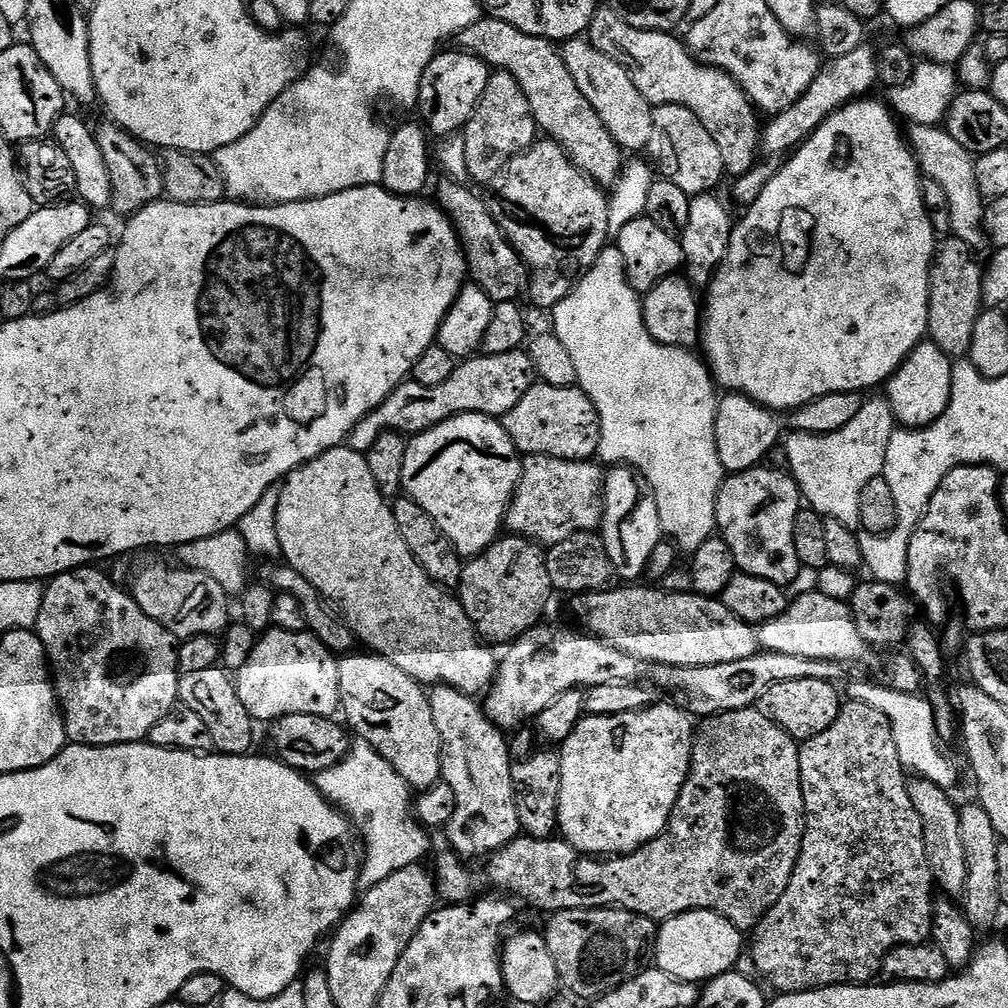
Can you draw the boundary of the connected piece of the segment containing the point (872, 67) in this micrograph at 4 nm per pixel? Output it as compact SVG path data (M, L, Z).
M863 46L841 57L831 58L821 67L820 73L810 82L810 90L790 106L790 110L779 112L767 121L762 130L762 152L768 156L787 157L795 153L796 149L808 137L815 134L818 126L826 122L839 110L845 108L861 98L867 97L872 87L877 87L880 75L878 74L878 52L874 47Z

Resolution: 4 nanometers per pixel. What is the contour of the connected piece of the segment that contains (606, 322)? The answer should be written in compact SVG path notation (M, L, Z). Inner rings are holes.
M606 246L600 251L599 258L594 262L594 266L576 284L576 289L562 302L558 302L555 308L551 309L550 316L556 325L554 331L556 337L566 346L566 351L570 353L570 358L574 361L574 367L578 369L578 387L585 392L594 402L596 412L600 416L600 450L599 455L617 456L617 461L623 462L629 468L635 468L641 477L651 488L654 498L658 502L658 518L660 519L660 531L667 539L671 540L681 553L691 554L702 546L717 531L716 526L716 499L720 493L720 486L726 479L726 471L719 460L718 446L715 444L715 414L718 403L718 388L712 378L712 373L708 371L705 361L699 355L694 355L689 349L675 348L674 346L662 345L651 336L647 326L644 325L643 310L641 303L641 293L636 292L630 286L628 276L624 273L624 259L620 249L615 246Z

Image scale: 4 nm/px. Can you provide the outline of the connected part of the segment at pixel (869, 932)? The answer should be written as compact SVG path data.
M859 702L853 704L845 703L841 707L838 718L834 718L834 722L830 726L830 730L822 730L822 734L818 734L814 738L803 741L800 744L800 777L802 778L802 794L804 795L804 841L800 847L800 857L794 866L794 874L790 878L790 886L786 886L786 894L782 894L782 898L778 898L778 902L772 909L767 912L762 919L756 923L754 931L750 936L750 956L752 952L752 964L773 984L780 994L790 992L812 992L815 988L833 988L839 984L870 984L879 977L880 967L886 958L886 954L890 954L890 950L894 950L903 944L927 944L932 939L932 929L934 927L934 917L932 915L932 902L934 899L934 881L932 879L932 871L928 865L928 855L926 854L926 842L924 841L924 827L922 826L922 818L918 818L918 810L914 810L914 802L910 802L910 790L908 789L909 777L906 775L906 769L902 766L902 762L898 758L898 746L894 746L894 734L890 730L890 722L886 722L886 714L878 714L878 710L874 710L874 706L866 706Z

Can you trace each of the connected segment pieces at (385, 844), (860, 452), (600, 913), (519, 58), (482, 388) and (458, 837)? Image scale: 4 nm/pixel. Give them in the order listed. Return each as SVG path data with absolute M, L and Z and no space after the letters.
M359 738L351 741L348 756L332 769L314 776L316 789L343 812L364 841L364 869L360 872L360 888L367 890L386 882L390 874L406 870L406 866L420 864L428 852L429 829L414 815L414 792L406 778Z
M880 398L863 403L858 416L836 433L788 436L782 444L782 449L788 455L786 468L800 487L807 507L825 520L842 522L842 526L853 530L859 529L862 490L866 490L874 478L882 475L886 448L897 430L898 421L890 404L887 399Z
M583 908L582 910L566 910L554 912L547 917L548 929L542 935L550 955L554 958L554 966L558 966L561 985L573 992L573 997L581 996L584 1000L595 1002L610 990L622 986L633 976L642 971L640 959L644 956L644 947L655 941L658 931L657 921L627 912L621 908Z
M482 18L474 22L474 26L466 26L459 32L455 43L463 51L480 57L489 69L508 72L522 86L522 94L526 94L526 102L530 102L532 117L537 129L547 139L553 140L592 181L601 186L615 185L626 163L625 153L614 142L610 130L598 118L594 106L582 98L582 90L578 90L578 82L566 70L563 51L553 41L543 40L530 34L522 34L514 26L501 20Z
M524 350L510 354L494 354L493 356L477 354L471 358L461 359L457 363L454 374L450 374L450 379L442 382L442 386L418 386L418 382L414 379L398 385L386 398L386 402L382 402L382 406L378 406L366 418L362 418L362 422L358 422L358 426L354 426L354 430L346 441L347 447L367 454L370 446L374 446L374 442L378 442L382 432L419 434L460 415L462 412L477 412L483 416L502 418L507 412L514 410L514 406L518 406L518 402L522 402L522 394L526 394L526 390L530 390L537 380L534 362L530 360L527 351Z
M435 685L429 702L442 746L441 779L451 786L455 802L455 813L446 825L451 851L468 862L483 861L502 851L522 832L509 741L490 722L481 703L457 688Z

